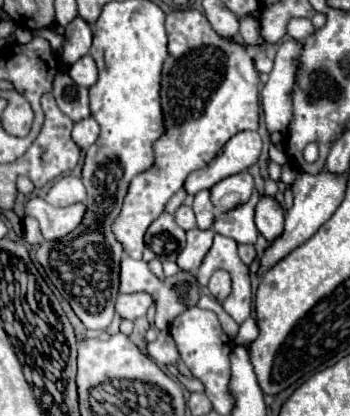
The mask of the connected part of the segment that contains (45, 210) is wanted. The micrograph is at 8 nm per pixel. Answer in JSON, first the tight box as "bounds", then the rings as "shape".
{"bounds":[26,196,86,240],"shape":[[[38,196],[26,202],[26,214],[34,216],[40,222],[40,230],[46,240],[58,240],[70,234],[74,228],[80,226],[84,212],[86,212],[86,204],[72,204],[66,208],[56,208]]]}

